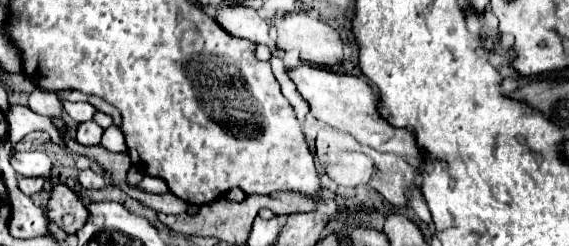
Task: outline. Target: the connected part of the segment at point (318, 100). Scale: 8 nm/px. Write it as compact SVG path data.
M299 65L287 71L289 79L295 83L299 95L309 103L309 109L315 119L331 125L333 129L345 131L355 137L365 147L371 147L381 153L395 153L405 159L417 159L421 161L423 151L417 147L415 137L407 129L397 129L389 125L379 113L377 113L377 95L371 89L371 85L355 75L343 75L333 73L329 69L311 67L311 65Z

